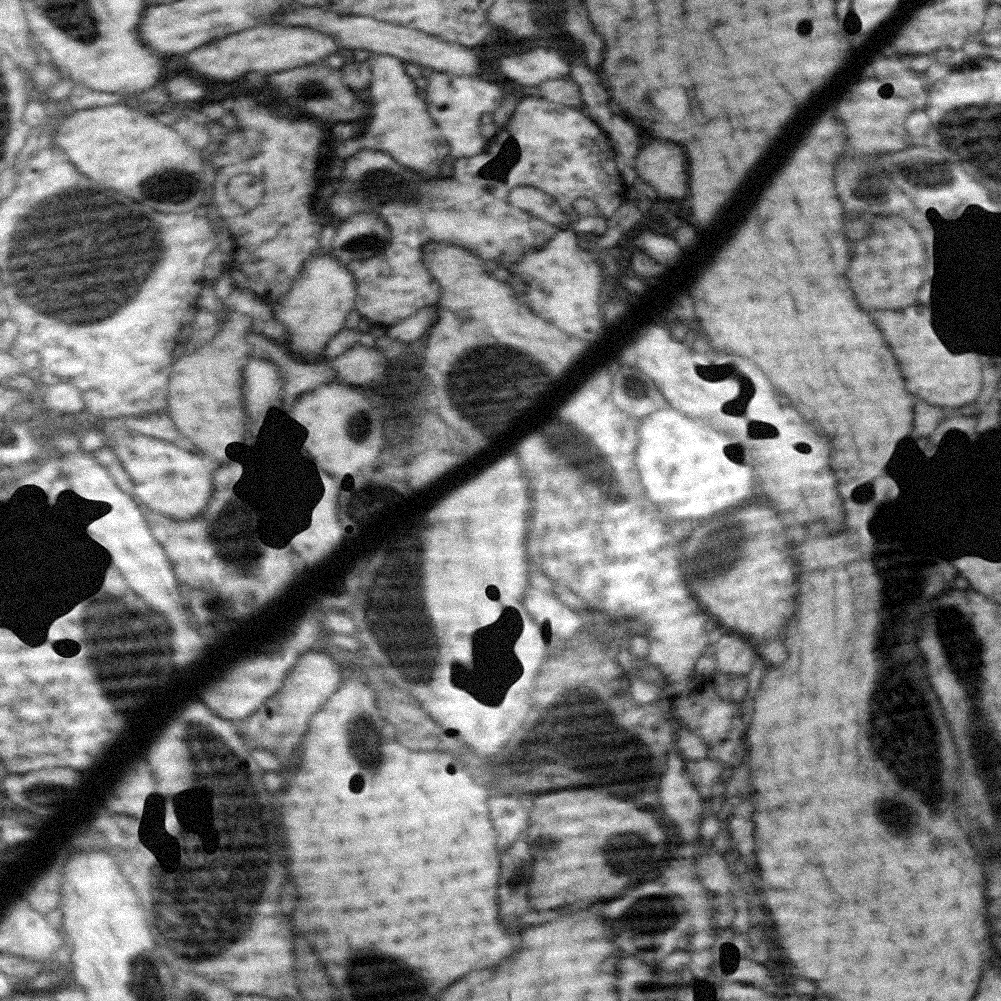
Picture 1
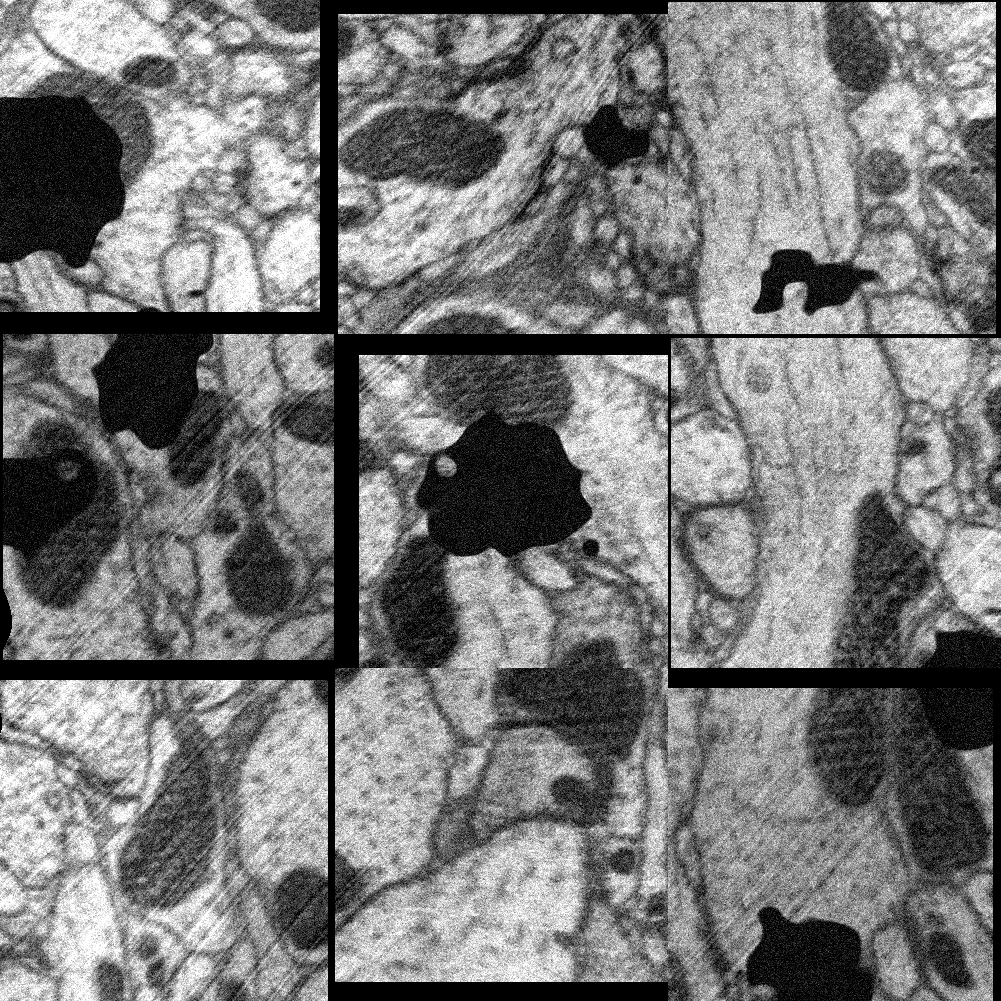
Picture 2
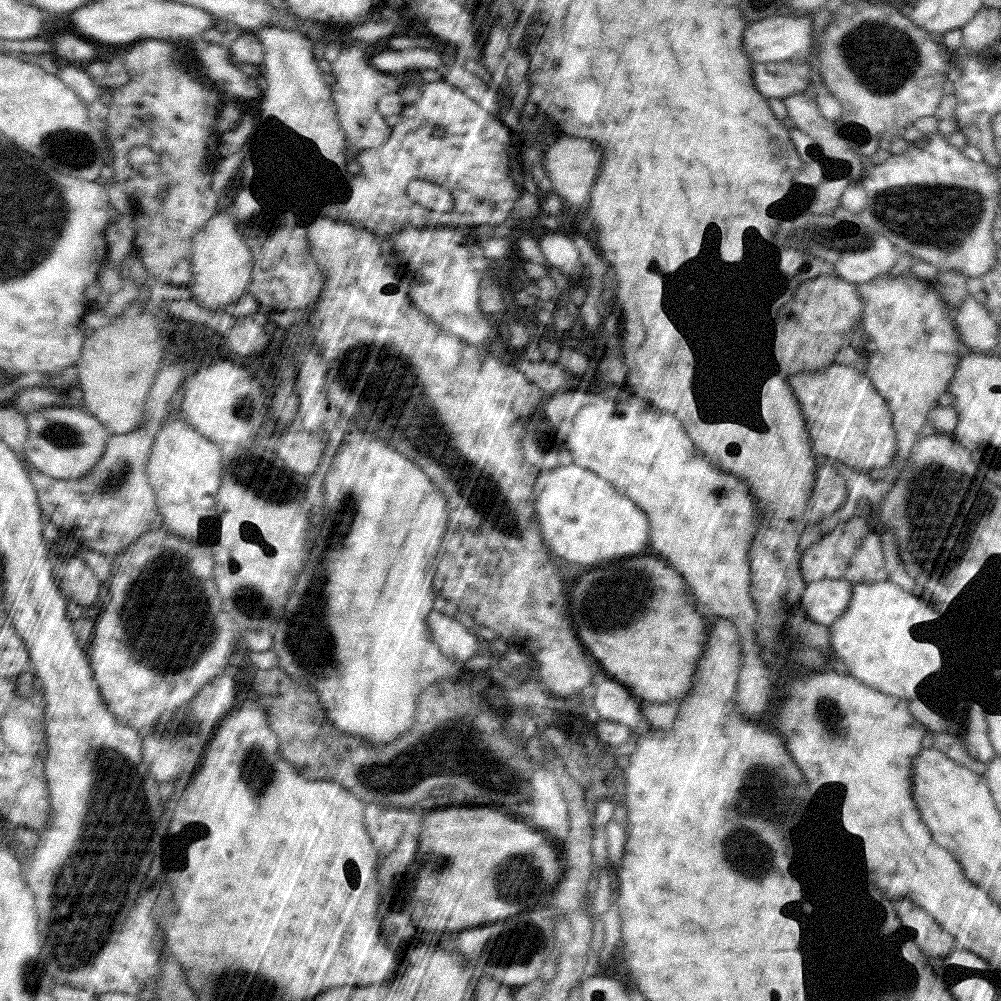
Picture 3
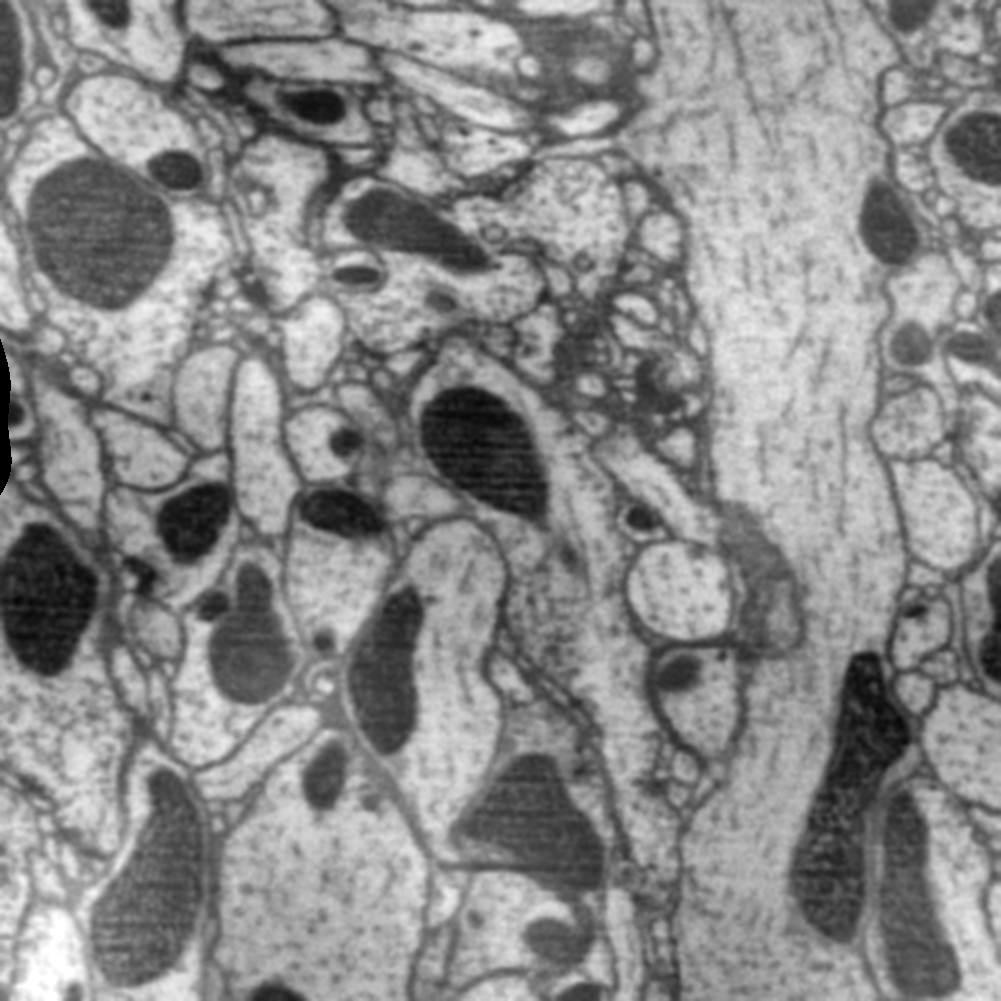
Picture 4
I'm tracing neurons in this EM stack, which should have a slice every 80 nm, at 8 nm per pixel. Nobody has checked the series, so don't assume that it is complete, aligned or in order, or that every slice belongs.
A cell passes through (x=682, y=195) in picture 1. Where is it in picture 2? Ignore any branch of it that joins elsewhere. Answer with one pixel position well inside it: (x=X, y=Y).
(x=644, y=67)

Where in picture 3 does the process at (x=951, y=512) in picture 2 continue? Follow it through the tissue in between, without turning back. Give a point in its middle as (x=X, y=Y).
(x=869, y=566)

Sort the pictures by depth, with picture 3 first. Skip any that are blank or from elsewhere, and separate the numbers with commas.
3, 1, 4, 2

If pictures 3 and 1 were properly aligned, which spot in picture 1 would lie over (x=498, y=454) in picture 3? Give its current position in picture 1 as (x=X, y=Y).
(x=584, y=401)

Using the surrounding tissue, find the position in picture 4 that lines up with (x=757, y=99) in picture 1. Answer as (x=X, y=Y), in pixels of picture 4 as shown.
(x=779, y=189)

